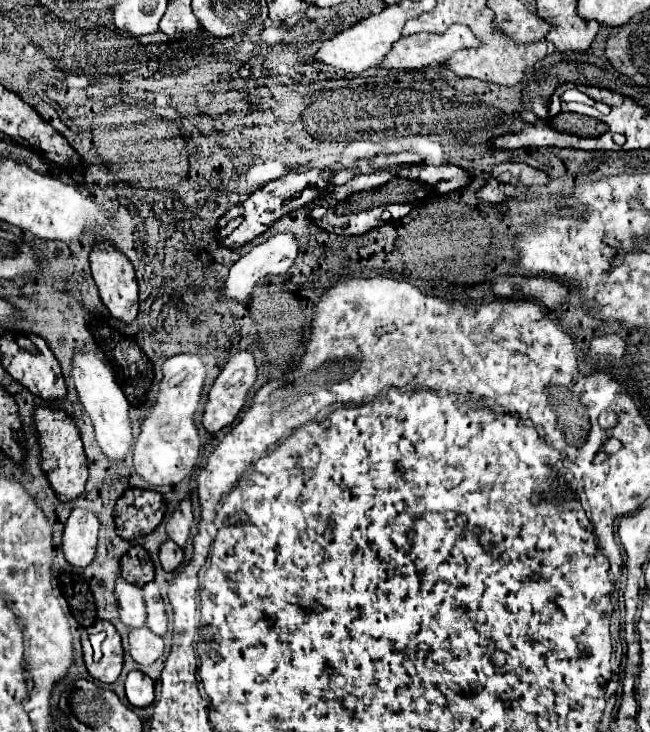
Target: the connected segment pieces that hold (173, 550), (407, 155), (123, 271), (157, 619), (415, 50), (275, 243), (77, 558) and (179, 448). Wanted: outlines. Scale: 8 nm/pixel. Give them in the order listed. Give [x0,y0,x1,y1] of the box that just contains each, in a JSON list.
[[159,540,183,572],[387,152,423,166],[91,244,139,324],[143,582,167,636],[379,24,481,70],[221,232,299,302],[63,508,99,566],[133,354,205,486]]

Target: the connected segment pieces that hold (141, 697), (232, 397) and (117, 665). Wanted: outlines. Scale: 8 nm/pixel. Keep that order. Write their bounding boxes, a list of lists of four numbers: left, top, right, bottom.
[[125,670,153,706],[203,350,257,432],[89,620,123,682]]

